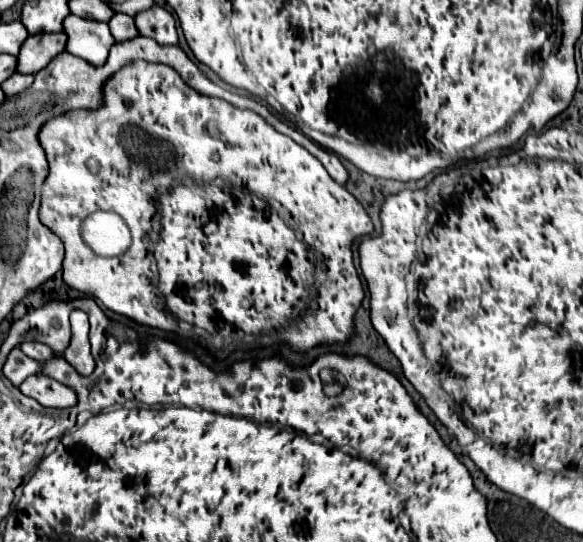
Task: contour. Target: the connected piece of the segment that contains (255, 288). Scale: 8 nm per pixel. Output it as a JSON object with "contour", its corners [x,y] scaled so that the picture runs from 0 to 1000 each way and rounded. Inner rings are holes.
{"contour":[[[235,114],[225,122],[214,122],[208,133],[201,133],[184,155],[180,155],[180,196],[170,203],[125,203],[115,207],[108,214],[98,214],[91,221],[84,221],[70,244],[67,244],[67,262],[81,280],[81,295],[84,295],[84,325],[74,339],[74,380],[70,380],[70,410],[81,413],[111,450],[111,480],[108,480],[108,517],[115,520],[118,531],[139,535],[142,542],[166,550],[180,568],[221,583],[225,590],[238,594],[238,598],[252,598],[262,605],[280,605],[280,609],[304,609],[304,598],[297,594],[297,587],[304,590],[317,590],[328,601],[345,601],[348,609],[355,609],[362,620],[369,616],[383,616],[383,620],[413,620],[417,616],[444,616],[444,613],[458,613],[458,609],[472,609],[472,605],[492,605],[499,598],[499,609],[492,609],[489,620],[492,631],[499,635],[503,646],[509,649],[527,649],[530,642],[544,638],[544,635],[571,635],[571,631],[595,631],[599,620],[605,616],[605,583],[623,554],[623,528],[619,528],[617,511],[612,509],[612,498],[605,491],[605,469],[602,469],[602,446],[609,435],[623,435],[640,428],[640,413],[630,399],[630,391],[623,387],[623,380],[592,351],[592,343],[578,339],[568,325],[561,325],[557,310],[551,306],[547,295],[540,295],[540,288],[533,288],[527,277],[520,277],[509,262],[503,262],[496,251],[479,247],[472,236],[465,236],[444,210],[431,207],[431,203],[410,203],[400,192],[376,185],[376,181],[362,181],[352,173],[334,170],[324,155],[317,155],[317,148],[293,125],[293,122],[280,122],[280,118],[252,118],[252,114]],[[238,236],[245,244],[256,244],[259,251],[266,251],[262,258],[252,255],[238,255]],[[331,288],[345,288],[345,292],[365,292],[369,299],[389,299],[389,292],[400,292],[400,310],[407,317],[400,339],[386,339],[383,332],[365,332],[362,339],[300,339],[286,358],[276,358],[276,343],[283,339],[276,325],[283,325],[286,317],[297,317],[297,295],[310,295],[310,292],[331,292]],[[166,387],[190,387],[201,391],[204,399],[211,399],[211,406],[221,413],[226,432],[226,450],[221,454],[221,465],[201,476],[177,476],[156,465],[153,454],[142,454],[142,443],[136,443],[136,421],[142,413],[142,406],[166,391]],[[485,413],[492,413],[509,439],[485,439]],[[276,428],[276,443],[269,443],[269,450],[259,443],[262,432]],[[537,469],[544,469],[551,476],[551,483],[557,487],[557,517],[547,528],[544,550],[537,554],[537,568],[527,568],[527,539],[530,528],[540,520],[537,509]],[[266,480],[269,491],[269,509],[262,511],[262,502],[252,502],[250,496],[261,489]]]}

